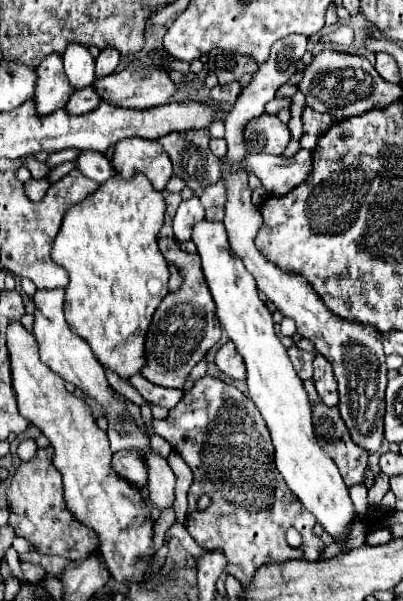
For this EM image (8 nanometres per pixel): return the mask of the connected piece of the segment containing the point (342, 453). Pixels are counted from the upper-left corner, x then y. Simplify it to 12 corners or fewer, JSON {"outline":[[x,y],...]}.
{"outline":[[305,385],[321,449],[347,487],[363,485],[369,455],[353,445],[337,407]]}

